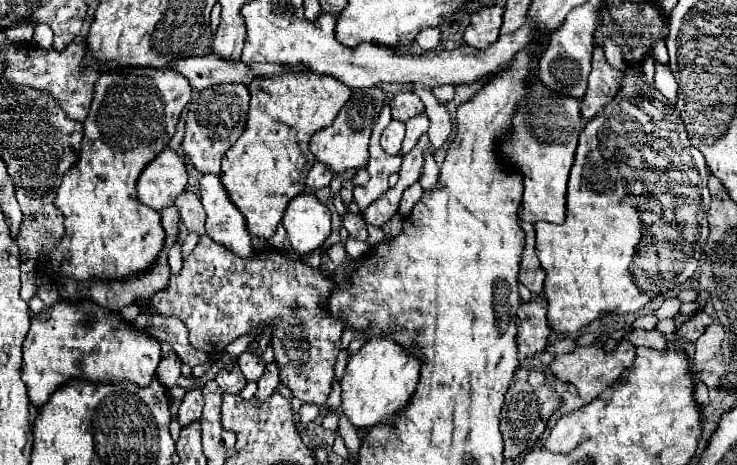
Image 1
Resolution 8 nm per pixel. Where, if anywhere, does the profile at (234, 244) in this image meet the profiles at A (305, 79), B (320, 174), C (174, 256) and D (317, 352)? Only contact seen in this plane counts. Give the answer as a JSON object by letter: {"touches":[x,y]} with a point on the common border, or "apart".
{"A":{"touches":[234,205]},"B":"apart","C":"apart","D":{"touches":[228,249]}}

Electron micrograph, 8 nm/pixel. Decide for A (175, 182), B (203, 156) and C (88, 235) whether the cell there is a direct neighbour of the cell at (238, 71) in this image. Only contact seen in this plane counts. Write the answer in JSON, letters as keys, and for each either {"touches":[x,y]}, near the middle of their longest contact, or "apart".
{"A":"apart","B":{"touches":[223,83]},"C":{"touches":[184,76]}}

